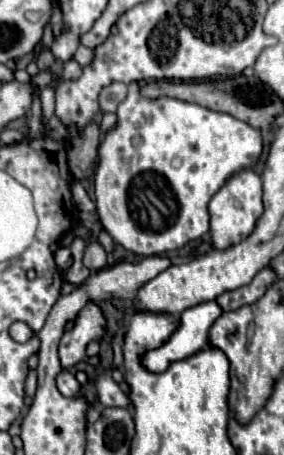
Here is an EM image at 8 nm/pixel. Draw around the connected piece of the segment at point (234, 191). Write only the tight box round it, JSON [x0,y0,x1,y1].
[209,168,263,250]

